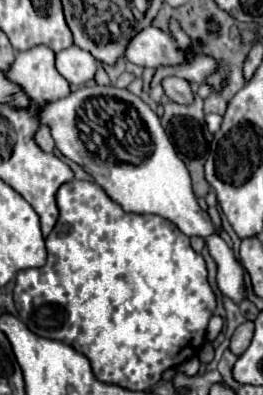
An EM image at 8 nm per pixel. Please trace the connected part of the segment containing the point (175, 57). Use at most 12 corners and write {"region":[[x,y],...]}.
{"region":[[155,26],[131,38],[125,58],[143,68],[185,62]]}

